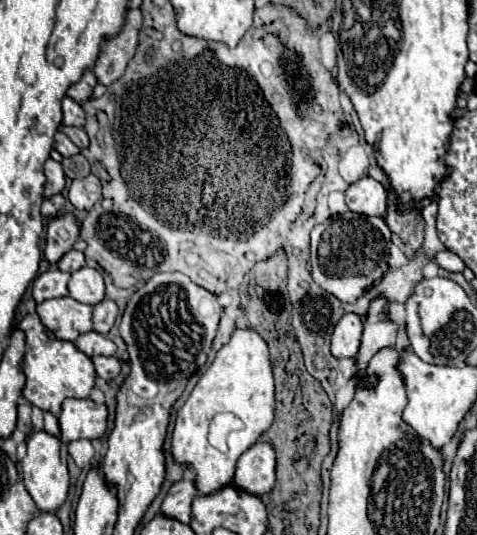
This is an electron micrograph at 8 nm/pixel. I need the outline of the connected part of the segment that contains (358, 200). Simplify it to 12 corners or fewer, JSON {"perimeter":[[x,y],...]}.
{"perimeter":[[373,177],[351,183],[347,207],[363,215],[383,215],[387,189]]}

